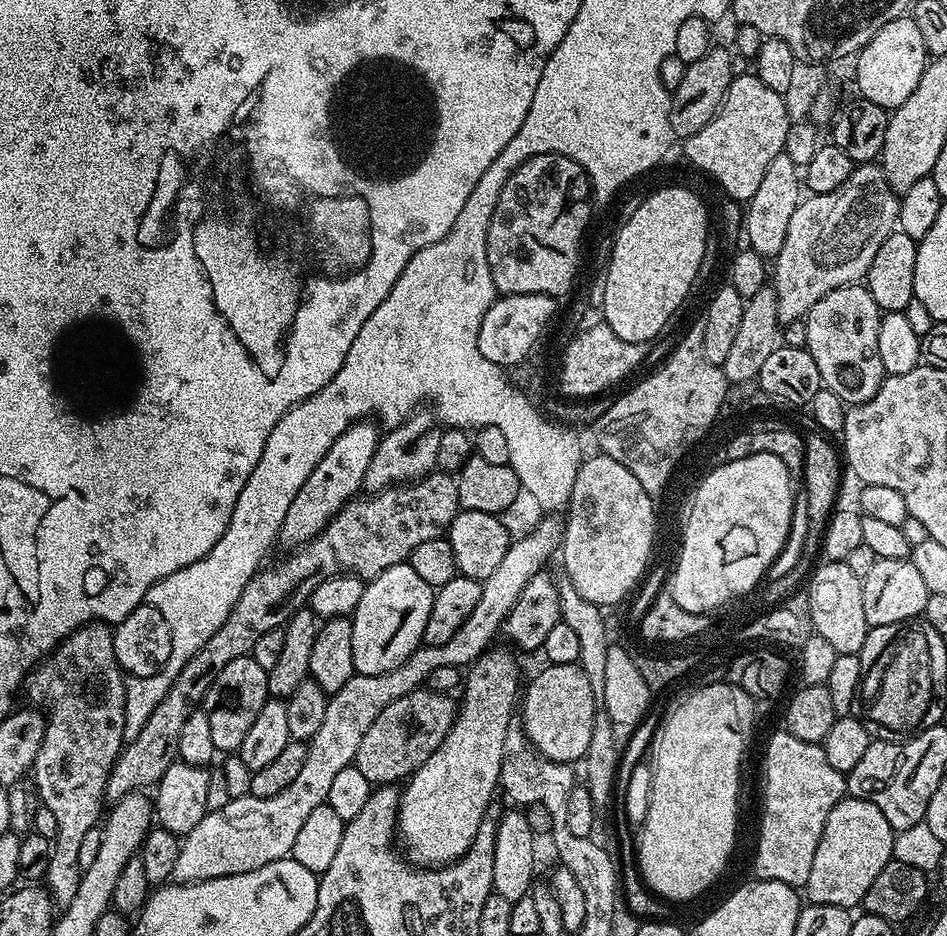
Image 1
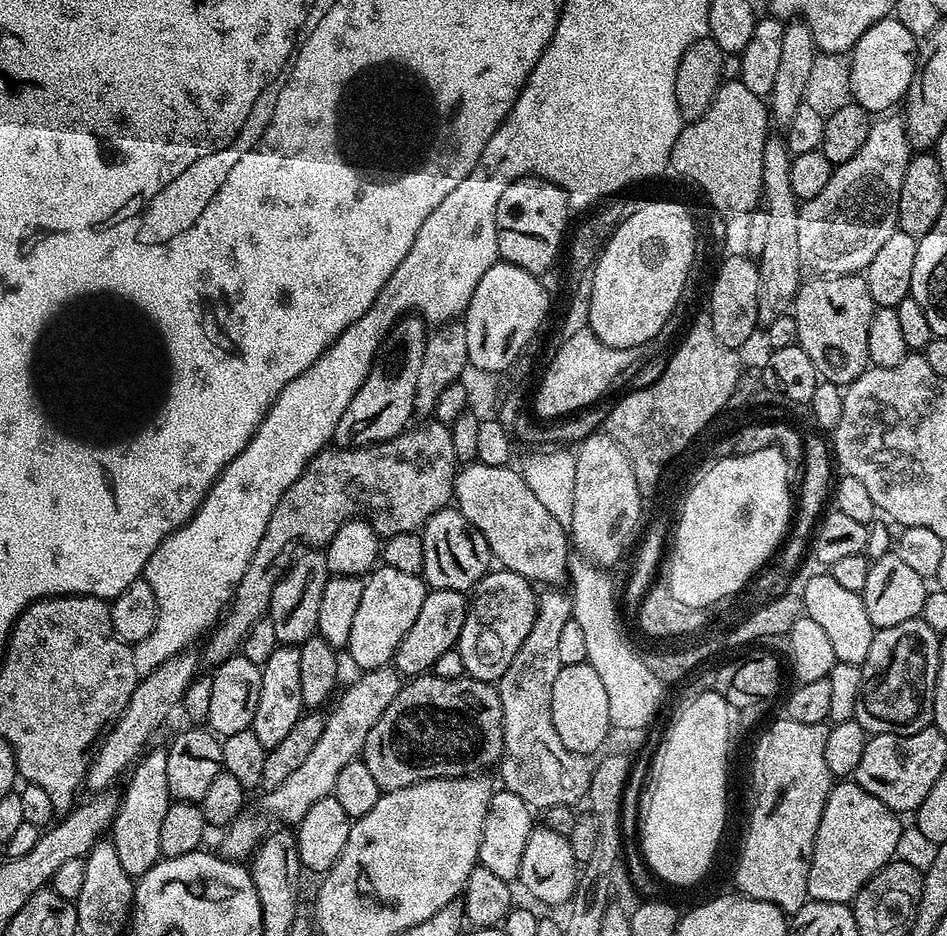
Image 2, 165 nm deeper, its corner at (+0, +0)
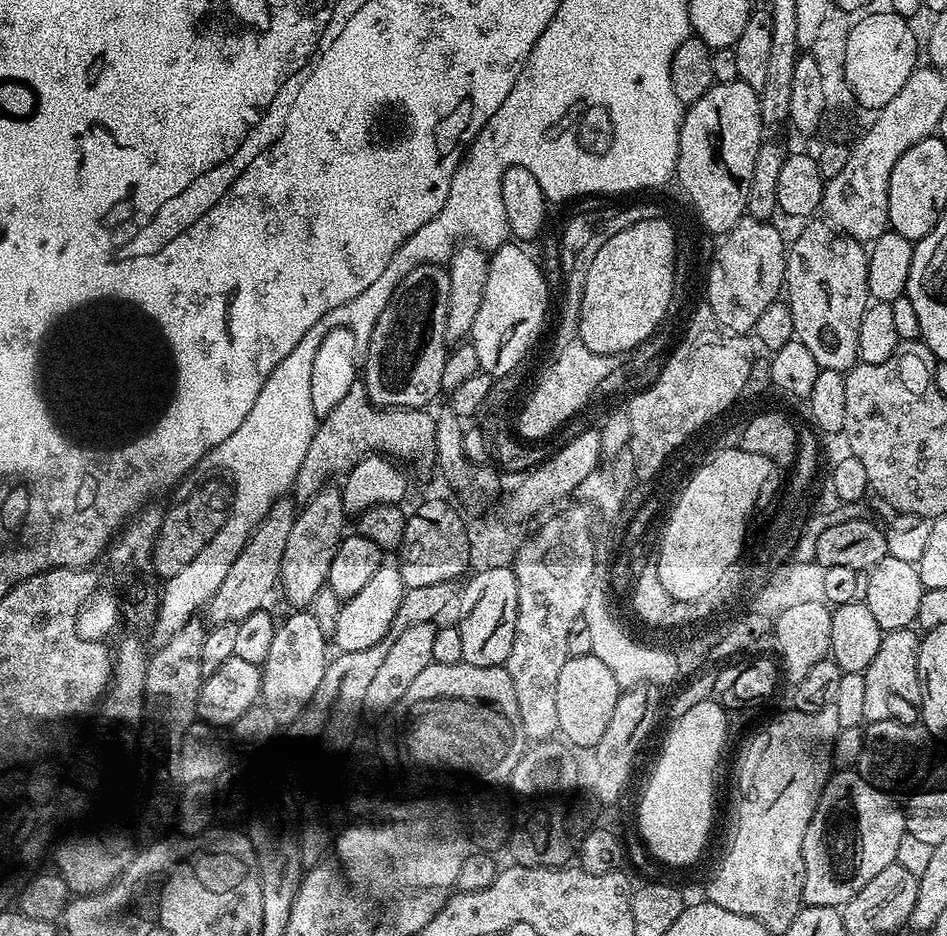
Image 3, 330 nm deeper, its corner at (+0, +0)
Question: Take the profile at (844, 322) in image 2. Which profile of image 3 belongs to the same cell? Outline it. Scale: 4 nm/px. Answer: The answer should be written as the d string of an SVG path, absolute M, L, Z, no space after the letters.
M816 218L805 224L808 225L797 234L796 241L793 244L791 241L784 261L786 303L794 314L795 339L802 341L806 350L814 354L814 362L818 362L820 368L847 373L848 369L855 368L858 363L858 330L862 326L862 314L870 303L868 252L861 241L837 232L823 219Z

